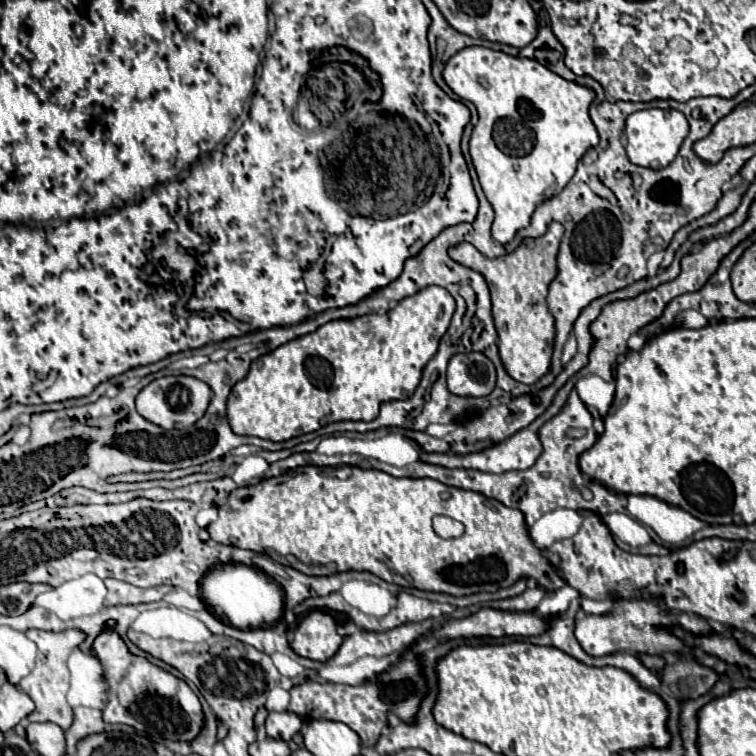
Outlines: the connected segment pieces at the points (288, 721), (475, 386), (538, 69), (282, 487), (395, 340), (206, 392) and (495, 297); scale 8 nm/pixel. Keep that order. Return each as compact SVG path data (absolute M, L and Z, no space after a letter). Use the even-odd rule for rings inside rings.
M290 710L286 712L270 712L266 718L266 732L270 738L290 740L302 728L302 718Z
M482 352L454 354L446 370L448 390L458 396L486 396L496 386L494 364Z
M482 46L456 52L446 62L442 76L460 98L470 100L478 110L470 156L480 186L496 212L492 236L506 244L520 228L528 226L540 202L562 192L582 154L600 140L588 114L594 90L564 80L532 58L516 58ZM480 78L486 78L490 86L484 88Z
M300 466L300 468L288 470L288 472L280 474L280 476L264 478L258 484L236 488L230 494L228 502L224 506L220 506L218 520L208 526L210 538L220 542L220 544L232 544L232 546L238 546L238 548L244 548L244 550L252 550L252 552L260 552L262 550L264 554L268 554L270 558L278 560L280 564L292 566L294 570L300 570L300 572L304 572L308 576L330 576L330 574L346 572L346 570L368 570L374 576L378 576L378 578L382 576L386 582L392 582L392 584L398 584L398 586L412 586L412 588L418 588L418 590L444 592L444 594L452 594L452 596L468 596L468 594L476 594L476 592L490 592L490 588L494 588L494 590L496 588L506 588L520 578L534 578L548 592L558 590L558 588L562 588L566 584L564 578L558 574L558 570L544 558L542 550L532 544L532 538L528 534L528 526L526 526L524 514L520 510L508 508L508 506L500 504L498 500L486 498L480 492L452 488L452 486L446 486L446 484L442 484L438 480L430 480L430 478L394 478L394 476L390 476L390 474L382 472L382 470L374 470L374 468L358 468L358 466L342 466L342 468L348 468L348 476L346 478L338 478L338 468L330 470L330 468L320 468L320 466ZM440 492L452 492L450 500L442 500ZM436 514L444 514L444 516L450 516L450 518L462 522L466 526L464 534L460 538L450 538L450 540L440 538L434 532L434 528L432 528L432 518Z
M428 286L412 296L406 296L402 298L392 310L388 310L386 314L366 314L366 316L358 316L358 318L352 318L352 320L332 320L332 322L326 322L324 326L320 326L318 330L310 332L310 334L304 334L300 338L294 338L282 346L278 346L276 350L256 358L248 370L248 374L236 382L232 386L232 392L228 396L228 424L230 428L236 432L236 434L246 434L246 436L258 436L258 438L266 438L266 440L274 440L274 442L282 442L282 440L290 440L294 436L302 436L302 434L308 434L308 432L314 432L318 430L320 426L326 426L328 422L338 422L338 420L372 420L376 418L378 414L378 406L386 400L404 400L404 398L410 398L420 382L420 374L426 366L426 362L432 358L432 354L436 354L436 346L440 342L440 338L444 336L444 332L448 330L450 326L450 318L454 314L454 298L448 290L440 288L440 286Z
M164 376L152 380L148 386L140 390L140 394L136 396L136 410L140 416L148 418L158 426L164 426L166 430L184 428L184 426L192 426L192 422L204 416L210 398L212 398L210 386L194 376Z
M552 222L544 236L524 238L522 244L500 258L482 256L472 244L460 242L448 248L448 256L476 272L480 272L490 288L492 298L492 316L498 330L498 350L500 360L506 372L522 382L534 384L550 370L552 358L552 338L556 334L554 318L546 306L548 284L556 278L556 254L564 234L564 226L560 222Z

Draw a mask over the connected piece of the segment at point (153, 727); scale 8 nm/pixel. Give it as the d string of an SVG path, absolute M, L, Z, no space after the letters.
M108 620L106 628L96 636L94 654L104 670L104 682L108 686L106 704L102 710L104 722L128 724L140 732L166 740L192 740L204 726L204 714L198 696L190 686L174 674L158 668L144 656L136 656L128 650L122 636L116 632L116 622Z

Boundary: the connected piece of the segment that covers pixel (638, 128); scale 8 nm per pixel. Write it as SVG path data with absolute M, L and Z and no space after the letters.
M646 108L646 110L632 112L626 118L624 130L626 130L626 152L628 152L630 162L660 170L676 158L680 144L688 136L688 120L680 110L674 110L674 108L668 108L668 110Z

